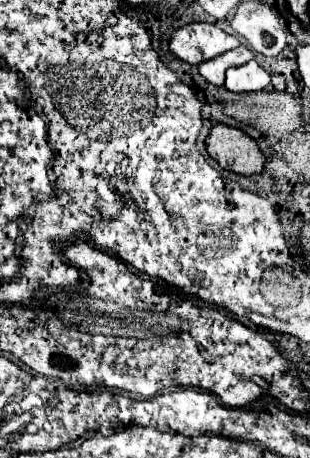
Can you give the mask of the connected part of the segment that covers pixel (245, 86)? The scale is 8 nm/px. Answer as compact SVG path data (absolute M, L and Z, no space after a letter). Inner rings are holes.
M253 59L241 67L231 67L227 71L225 87L233 93L251 93L251 91L263 91L271 83L269 73Z

